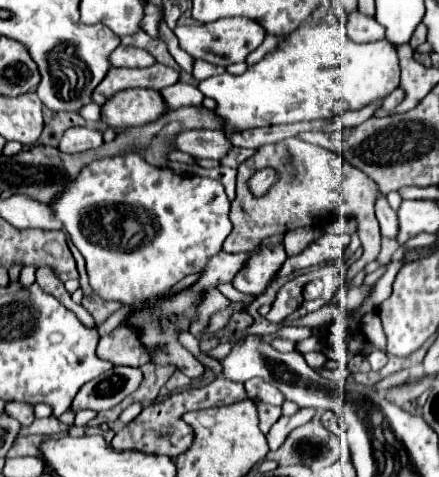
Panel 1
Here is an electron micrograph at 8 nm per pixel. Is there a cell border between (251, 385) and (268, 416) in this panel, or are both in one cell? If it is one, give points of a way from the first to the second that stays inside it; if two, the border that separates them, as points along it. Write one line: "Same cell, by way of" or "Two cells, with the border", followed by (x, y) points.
Two cells, with the border (255, 403), (265, 402), (274, 406), (281, 407)

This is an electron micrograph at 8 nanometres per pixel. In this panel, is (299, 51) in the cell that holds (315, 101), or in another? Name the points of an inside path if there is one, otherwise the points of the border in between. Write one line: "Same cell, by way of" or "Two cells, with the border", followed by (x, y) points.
Same cell, by way of (308, 75)

